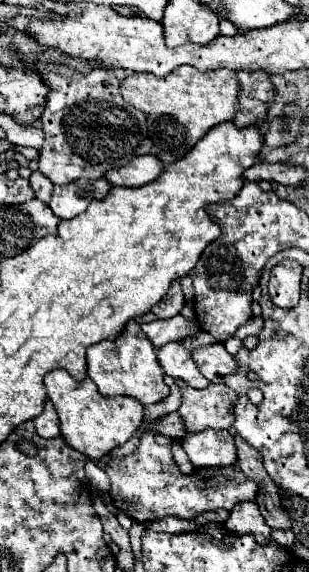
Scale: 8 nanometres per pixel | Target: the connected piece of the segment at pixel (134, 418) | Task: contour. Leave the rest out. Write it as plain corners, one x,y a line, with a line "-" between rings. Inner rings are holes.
56,369
44,377
44,385
48,399
58,411
64,441
68,441
68,445
90,459
100,459
114,447
124,445
124,441
132,437
132,433
144,419
144,407
140,405
140,401
126,395
104,397
98,393
96,385
92,385
90,377
86,377
84,381
76,381
68,371

